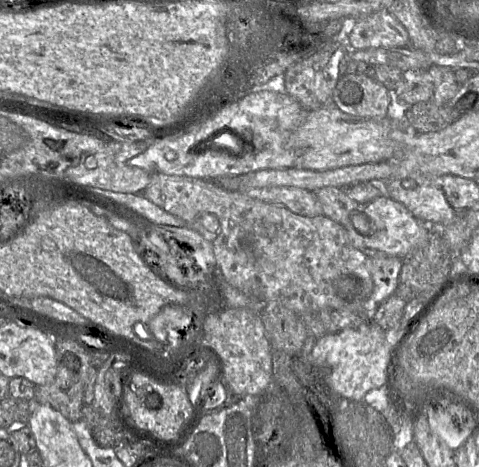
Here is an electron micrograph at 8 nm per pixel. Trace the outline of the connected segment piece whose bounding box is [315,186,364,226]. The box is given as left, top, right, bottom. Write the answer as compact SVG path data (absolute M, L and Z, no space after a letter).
M323 187L315 191L315 194L323 208L323 213L342 226L346 225L347 218L352 212L364 205L350 198L345 188Z

